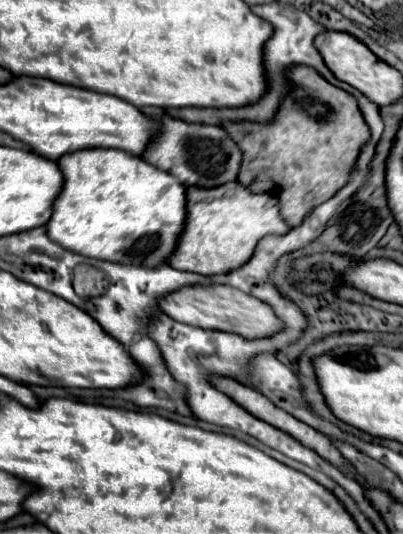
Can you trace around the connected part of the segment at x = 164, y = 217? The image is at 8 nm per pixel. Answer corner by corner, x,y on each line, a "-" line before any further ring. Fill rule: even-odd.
103,148
73,152
69,156
63,156
57,164
63,172
65,182
61,194
53,204
53,216
45,226
53,242
81,256
107,260
115,264
155,268
169,262
169,256
175,252
187,220
187,198
185,198
187,188
181,182
177,182
175,176
161,172
151,164
145,164
143,158

